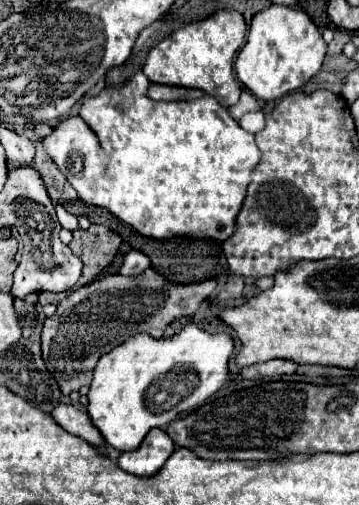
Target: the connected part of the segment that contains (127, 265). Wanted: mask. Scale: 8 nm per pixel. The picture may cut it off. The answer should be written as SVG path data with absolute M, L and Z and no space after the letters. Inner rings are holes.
M132 249L128 255L126 255L126 259L124 259L124 263L122 263L122 267L120 267L120 273L122 275L140 275L144 269L148 269L150 267L150 259L142 253L142 251L136 251L136 249Z

